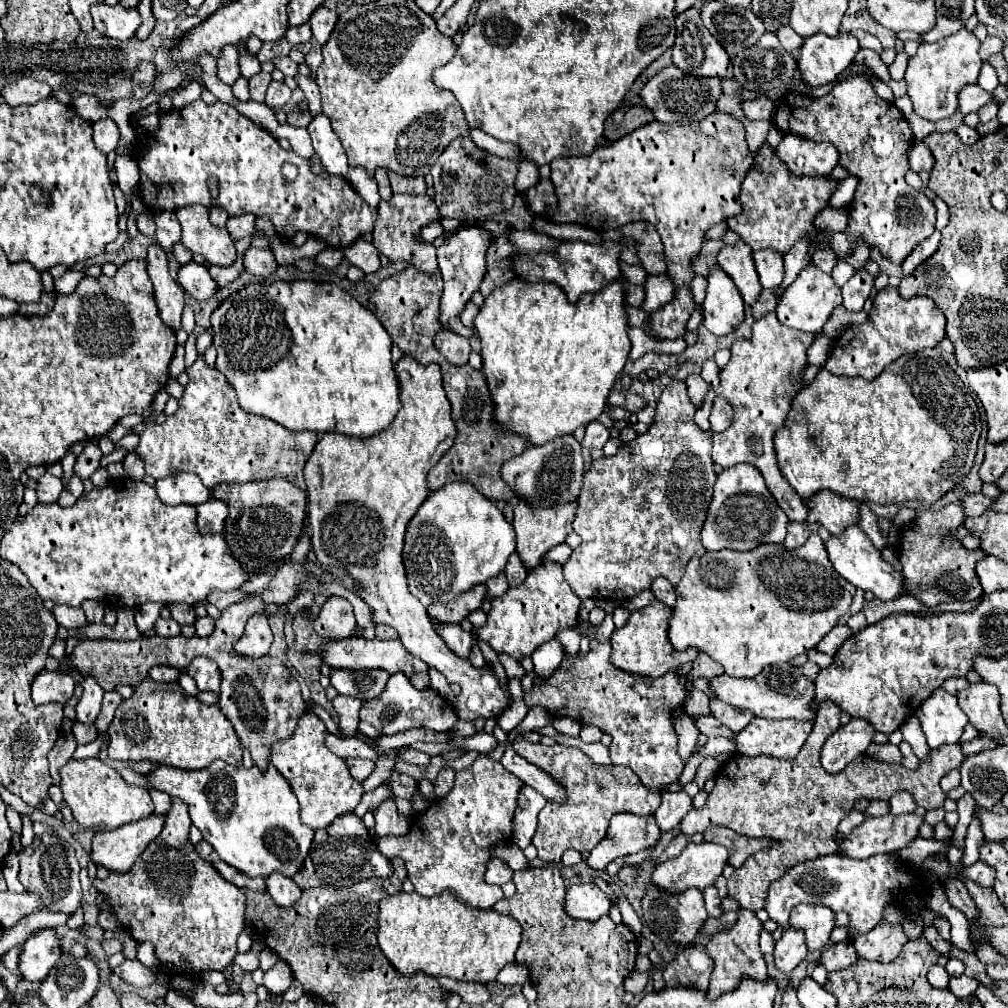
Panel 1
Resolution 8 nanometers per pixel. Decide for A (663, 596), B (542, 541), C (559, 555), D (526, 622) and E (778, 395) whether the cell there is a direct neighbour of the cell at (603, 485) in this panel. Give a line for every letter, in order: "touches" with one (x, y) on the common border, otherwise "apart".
A: touches (665, 578)
B: touches (574, 516)
C: touches (568, 558)
D: touches (568, 584)
E: touches (698, 425)

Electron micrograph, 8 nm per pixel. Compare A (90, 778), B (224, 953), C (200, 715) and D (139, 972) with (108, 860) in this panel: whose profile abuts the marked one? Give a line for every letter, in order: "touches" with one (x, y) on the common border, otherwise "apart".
A: touches (124, 824)
B: touches (143, 849)
C: apart
D: apart

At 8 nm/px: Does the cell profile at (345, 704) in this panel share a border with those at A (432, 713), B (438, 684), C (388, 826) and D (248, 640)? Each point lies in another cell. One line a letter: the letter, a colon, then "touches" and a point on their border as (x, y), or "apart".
A: touches (359, 710)
B: apart
C: apart
D: apart

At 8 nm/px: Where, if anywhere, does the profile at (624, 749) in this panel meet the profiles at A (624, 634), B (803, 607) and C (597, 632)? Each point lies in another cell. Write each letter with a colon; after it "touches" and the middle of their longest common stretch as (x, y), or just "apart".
A: touches (634, 673)
B: touches (713, 660)
C: touches (600, 639)

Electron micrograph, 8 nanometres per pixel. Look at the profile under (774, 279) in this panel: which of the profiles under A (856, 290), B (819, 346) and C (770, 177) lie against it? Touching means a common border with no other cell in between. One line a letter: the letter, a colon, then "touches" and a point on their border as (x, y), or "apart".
A: apart
B: apart
C: touches (770, 249)

